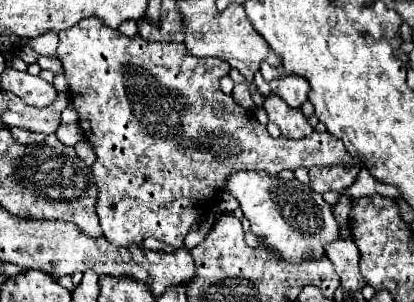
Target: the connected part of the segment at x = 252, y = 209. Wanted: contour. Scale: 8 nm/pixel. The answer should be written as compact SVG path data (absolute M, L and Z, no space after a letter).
M238 171L230 177L226 189L240 201L240 209L250 221L250 231L284 263L298 265L302 261L322 259L326 255L324 247L340 239L340 227L332 213L332 205L296 179L280 181L262 171Z

